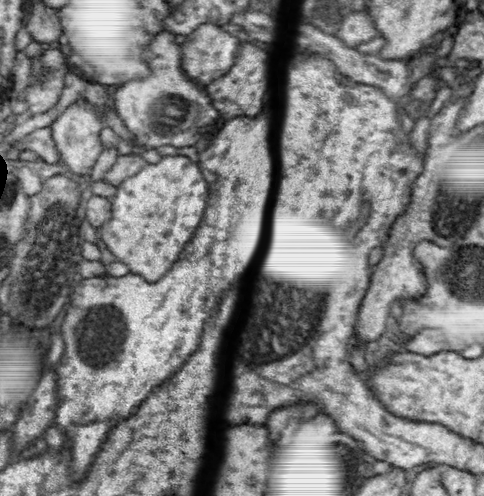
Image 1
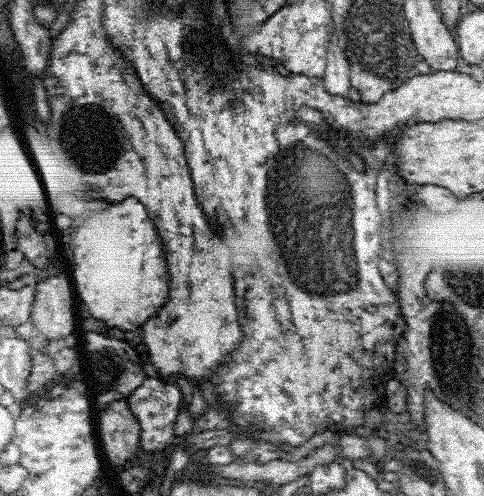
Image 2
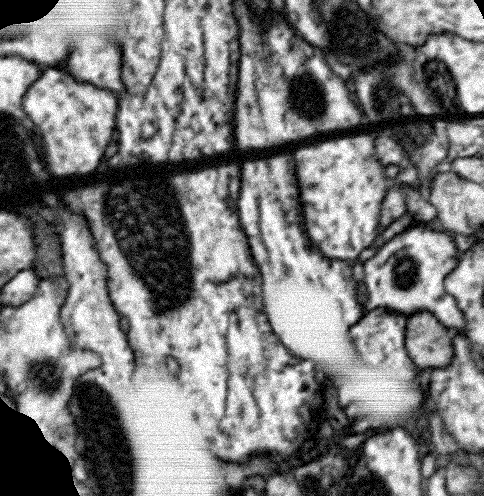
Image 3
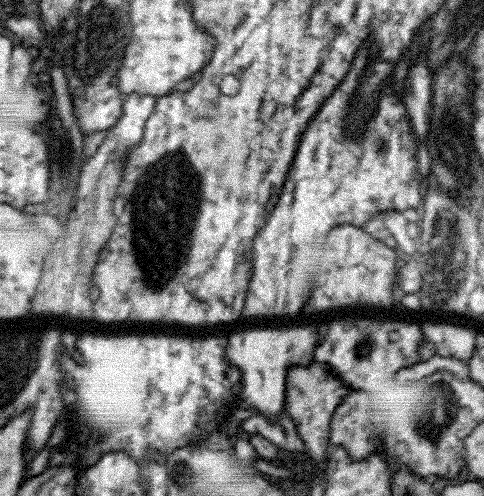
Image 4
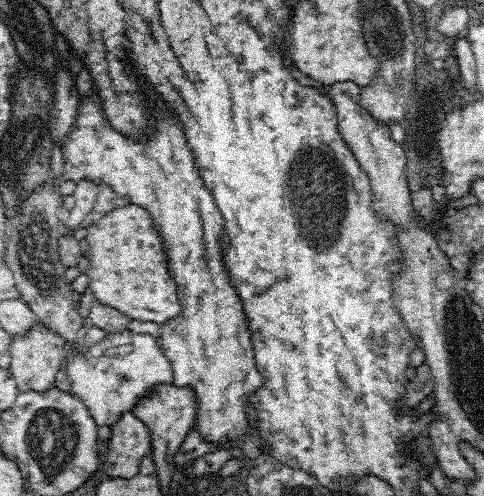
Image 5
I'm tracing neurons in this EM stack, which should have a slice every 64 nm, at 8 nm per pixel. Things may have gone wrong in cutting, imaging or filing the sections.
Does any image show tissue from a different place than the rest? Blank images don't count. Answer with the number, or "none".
none

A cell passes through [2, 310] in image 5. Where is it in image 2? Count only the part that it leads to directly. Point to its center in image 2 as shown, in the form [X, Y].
[12, 307]

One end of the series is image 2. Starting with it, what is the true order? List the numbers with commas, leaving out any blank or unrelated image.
2, 1, 3, 4, 5

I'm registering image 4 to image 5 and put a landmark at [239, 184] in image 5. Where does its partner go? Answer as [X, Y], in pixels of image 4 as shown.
[243, 197]

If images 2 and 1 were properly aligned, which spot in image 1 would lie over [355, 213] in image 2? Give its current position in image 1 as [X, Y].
[329, 306]

